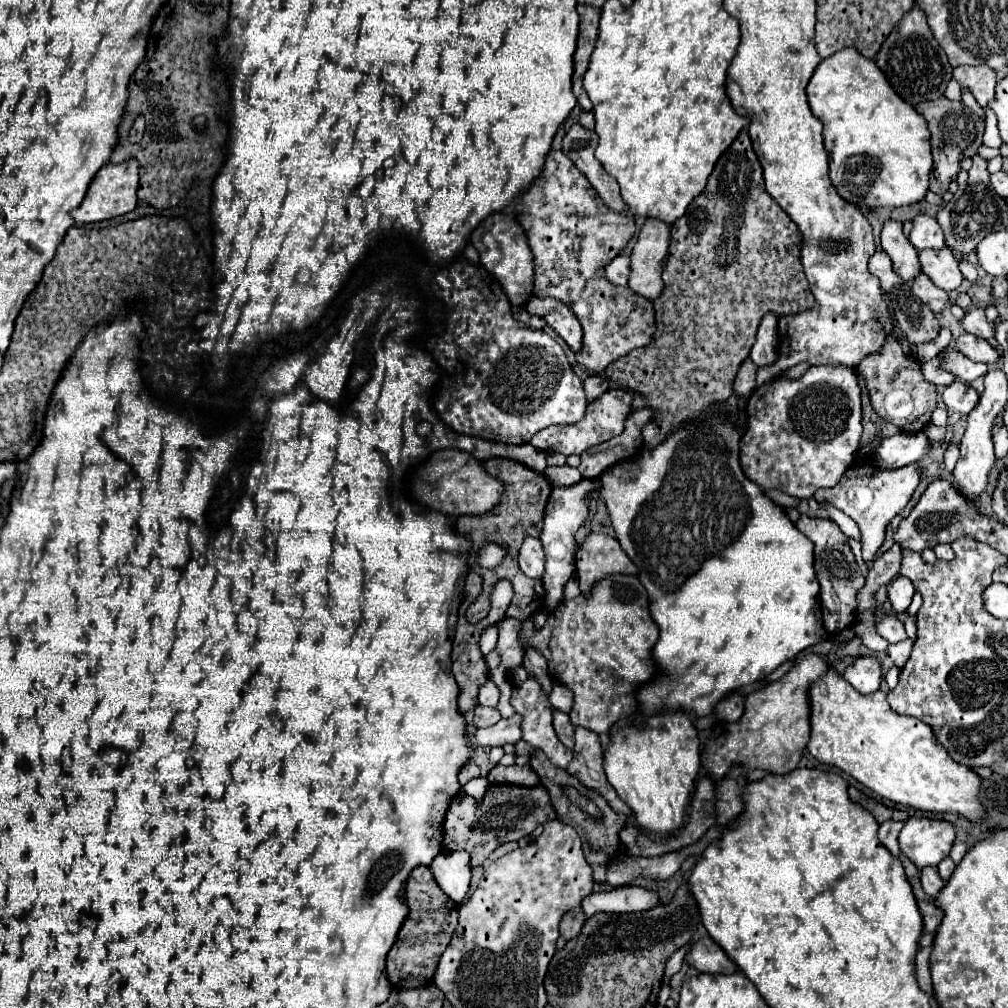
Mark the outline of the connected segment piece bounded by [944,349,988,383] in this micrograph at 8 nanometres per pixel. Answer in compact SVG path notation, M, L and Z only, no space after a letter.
M944 349L944 351L946 351L944 367L946 367L948 371L952 371L952 373L954 373L958 379L962 379L964 383L972 383L974 379L986 375L988 367L986 367L984 363L974 363L974 361L970 361L968 357L964 357L962 353L958 353L956 349L954 349L954 351Z

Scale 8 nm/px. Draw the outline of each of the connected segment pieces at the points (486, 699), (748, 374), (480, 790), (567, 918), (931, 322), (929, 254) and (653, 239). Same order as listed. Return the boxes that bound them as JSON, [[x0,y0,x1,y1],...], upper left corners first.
[[478,679,500,707],[734,359,758,397],[464,777,488,801],[560,909,584,939],[868,251,940,345],[918,247,962,293],[628,219,670,301]]

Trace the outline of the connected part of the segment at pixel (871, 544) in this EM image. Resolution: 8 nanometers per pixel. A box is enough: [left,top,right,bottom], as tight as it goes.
[814,463,920,563]

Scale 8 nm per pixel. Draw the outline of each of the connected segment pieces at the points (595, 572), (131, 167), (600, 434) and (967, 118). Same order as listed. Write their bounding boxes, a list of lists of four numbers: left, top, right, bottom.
[[576,533,638,595],[72,159,138,223],[530,389,632,455],[916,97,984,195]]

